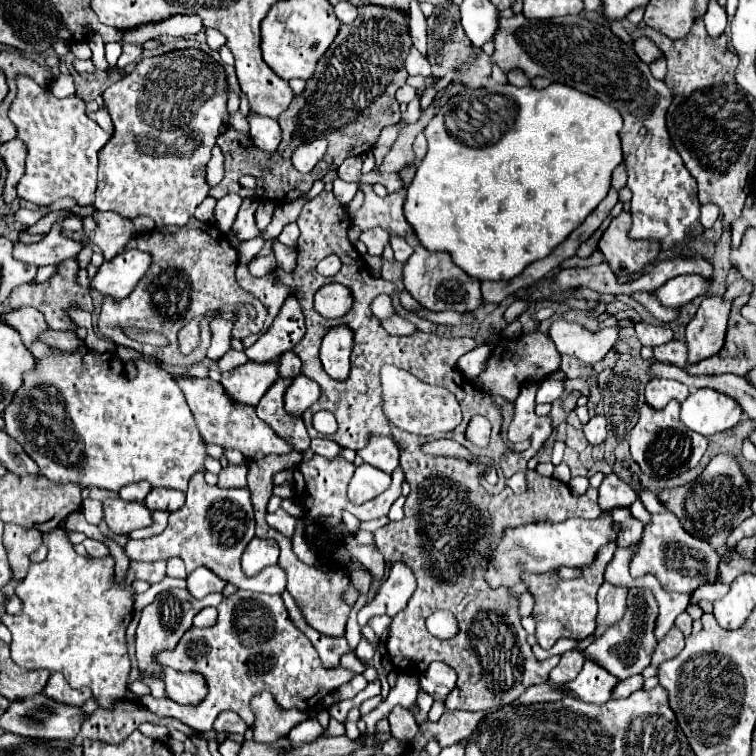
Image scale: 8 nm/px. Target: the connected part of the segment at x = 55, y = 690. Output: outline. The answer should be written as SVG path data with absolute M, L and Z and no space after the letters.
M52 673L52 677L50 677L44 693L46 693L46 697L50 697L50 699L54 699L54 701L58 701L58 703L74 705L74 707L84 705L84 703L92 697L90 691L74 691L74 689L66 683L64 675L58 675L58 673Z

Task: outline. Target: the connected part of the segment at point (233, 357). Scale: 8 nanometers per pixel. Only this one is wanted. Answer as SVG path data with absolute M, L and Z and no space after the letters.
M228 351L220 361L218 361L218 367L220 371L232 371L236 367L240 367L242 363L246 363L246 355L244 353L238 353L238 351Z

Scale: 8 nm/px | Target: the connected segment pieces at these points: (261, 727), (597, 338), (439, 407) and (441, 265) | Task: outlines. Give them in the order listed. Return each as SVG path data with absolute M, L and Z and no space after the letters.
M256 693L252 697L252 711L254 723L250 725L250 729L254 731L256 743L272 743L282 735L288 735L292 727L308 719L306 711L282 711L280 707L276 707L272 695L268 693Z
M556 319L550 327L550 337L552 337L552 341L560 353L578 357L584 363L594 365L600 359L604 359L604 355L613 347L617 341L618 329L630 327L630 325L634 325L634 323L622 321L612 329L600 329L598 333L594 333L594 331L588 331L580 323Z
M386 365L382 367L382 389L384 389L384 413L400 429L414 435L434 435L454 431L462 421L462 411L454 395L436 385L426 385L408 371Z
M416 247L412 257L404 263L404 275L402 275L404 287L408 293L426 309L430 311L458 311L468 313L482 305L480 295L480 281L470 279L470 275L462 273L458 267L454 267L450 255L442 251L426 251L424 247Z

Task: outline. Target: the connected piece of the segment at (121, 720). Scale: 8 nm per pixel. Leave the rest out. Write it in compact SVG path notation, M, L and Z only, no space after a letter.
M120 701L120 703L116 703L114 711L96 709L84 721L78 737L74 739L74 745L82 745L84 739L98 739L104 743L120 743L132 731L136 731L140 723L146 723L146 721L154 723L154 725L164 725L168 729L178 729L186 735L192 731L184 723L178 723L178 719L160 719L158 715L146 711L146 707L142 707L134 701Z

